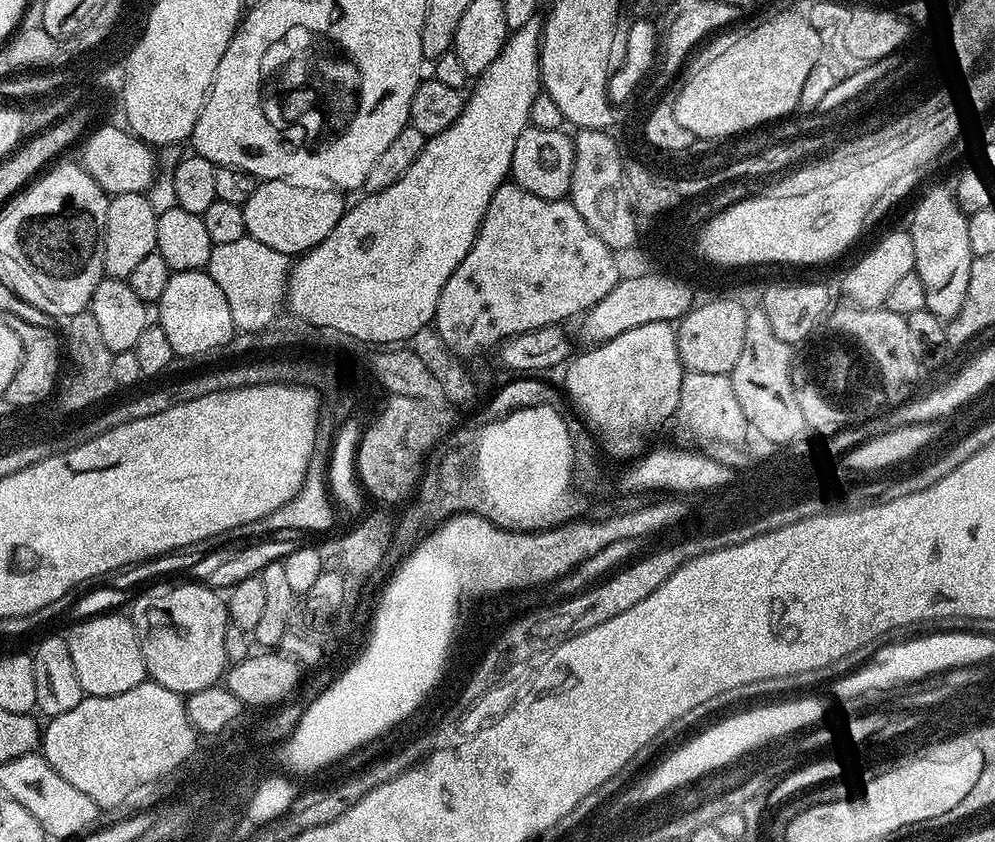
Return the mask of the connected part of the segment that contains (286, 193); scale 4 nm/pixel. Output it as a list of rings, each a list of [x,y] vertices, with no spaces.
[[[266,180],[257,183],[254,194],[244,203],[248,235],[271,250],[281,251],[291,258],[299,257],[318,246],[338,226],[344,217],[346,203],[339,191],[326,188],[303,188],[285,180]]]

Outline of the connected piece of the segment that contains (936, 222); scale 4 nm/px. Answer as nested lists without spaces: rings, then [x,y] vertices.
[[[951,187],[932,188],[912,208],[906,231],[914,246],[914,274],[924,291],[924,307],[942,322],[955,321],[966,298],[966,286],[972,269],[972,247],[968,234],[968,216],[956,203]]]

